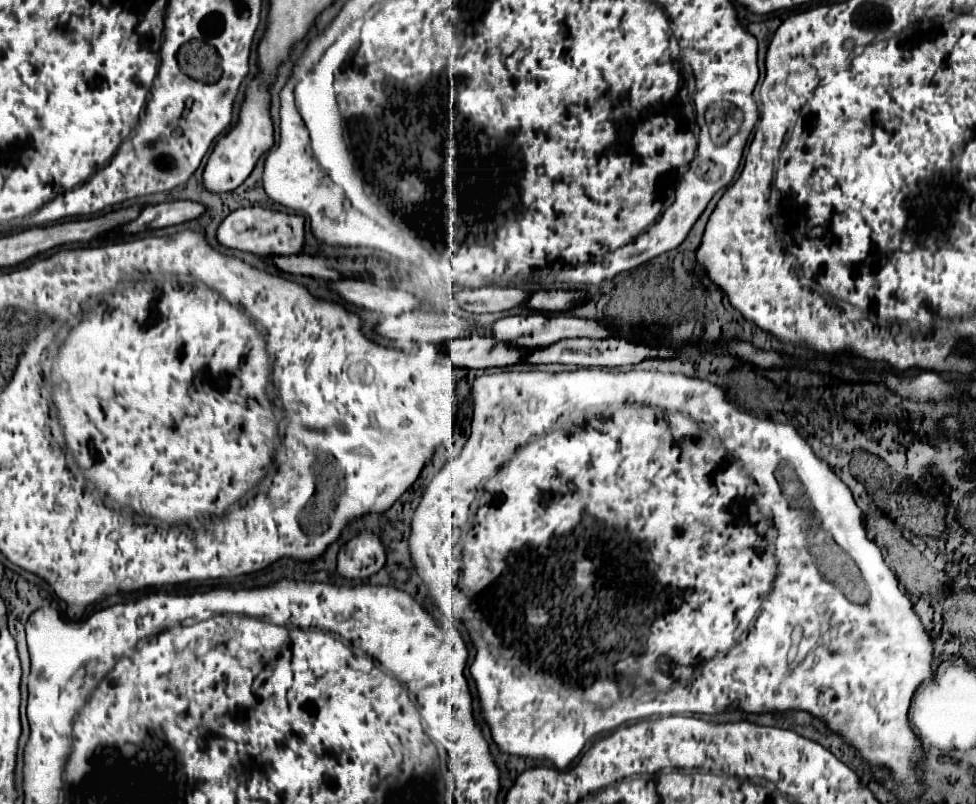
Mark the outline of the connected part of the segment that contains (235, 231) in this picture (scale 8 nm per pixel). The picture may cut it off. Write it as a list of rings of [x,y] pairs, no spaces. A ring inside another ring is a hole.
[[[247,206],[231,212],[219,226],[217,238],[223,246],[257,256],[293,256],[305,246],[305,220],[299,214],[283,214],[271,208]]]

